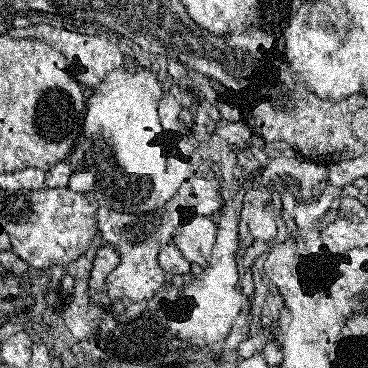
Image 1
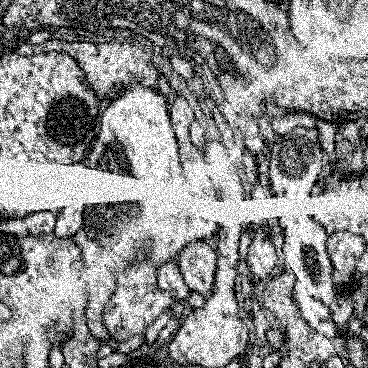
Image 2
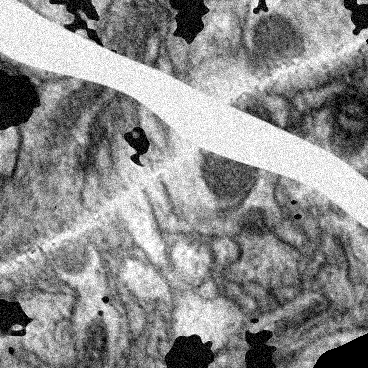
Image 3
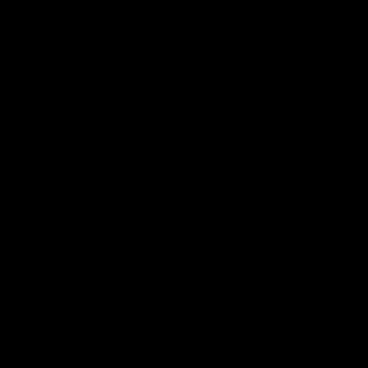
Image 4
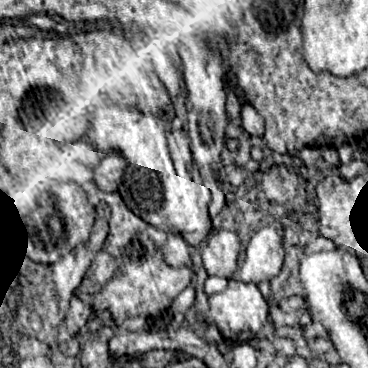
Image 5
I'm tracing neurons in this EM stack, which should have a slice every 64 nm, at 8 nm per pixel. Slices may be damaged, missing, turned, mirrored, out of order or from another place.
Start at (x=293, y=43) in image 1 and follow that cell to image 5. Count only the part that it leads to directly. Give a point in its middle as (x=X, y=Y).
(x=357, y=15)

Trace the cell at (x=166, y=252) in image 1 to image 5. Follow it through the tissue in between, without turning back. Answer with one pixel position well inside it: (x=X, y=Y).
(x=175, y=252)

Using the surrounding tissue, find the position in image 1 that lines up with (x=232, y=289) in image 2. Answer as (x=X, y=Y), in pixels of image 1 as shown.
(x=233, y=261)

